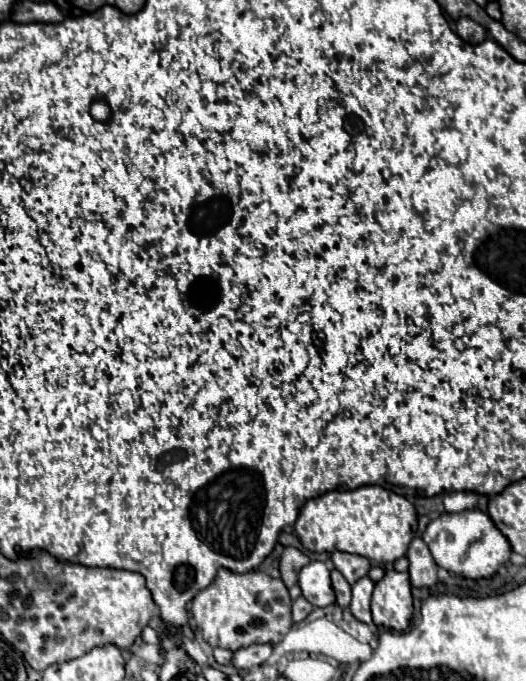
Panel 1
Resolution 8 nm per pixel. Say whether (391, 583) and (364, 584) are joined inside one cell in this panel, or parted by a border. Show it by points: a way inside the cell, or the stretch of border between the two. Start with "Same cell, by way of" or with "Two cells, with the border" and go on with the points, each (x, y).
Two cells, with the border (375, 583), (375, 588), (371, 599), (371, 615), (373, 621), (375, 622), (376, 628)

